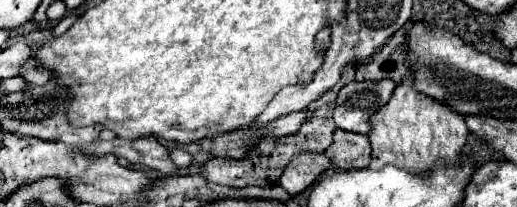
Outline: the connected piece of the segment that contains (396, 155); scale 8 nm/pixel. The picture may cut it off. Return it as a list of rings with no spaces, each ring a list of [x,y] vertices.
[[[409,72],[397,84],[391,100],[373,114],[371,132],[367,134],[373,146],[373,160],[369,164],[371,170],[379,170],[385,164],[395,164],[409,172],[425,172],[439,156],[455,160],[459,150],[465,146],[469,134],[465,116],[435,98],[423,96],[423,92],[413,88],[413,80],[415,76]]]

